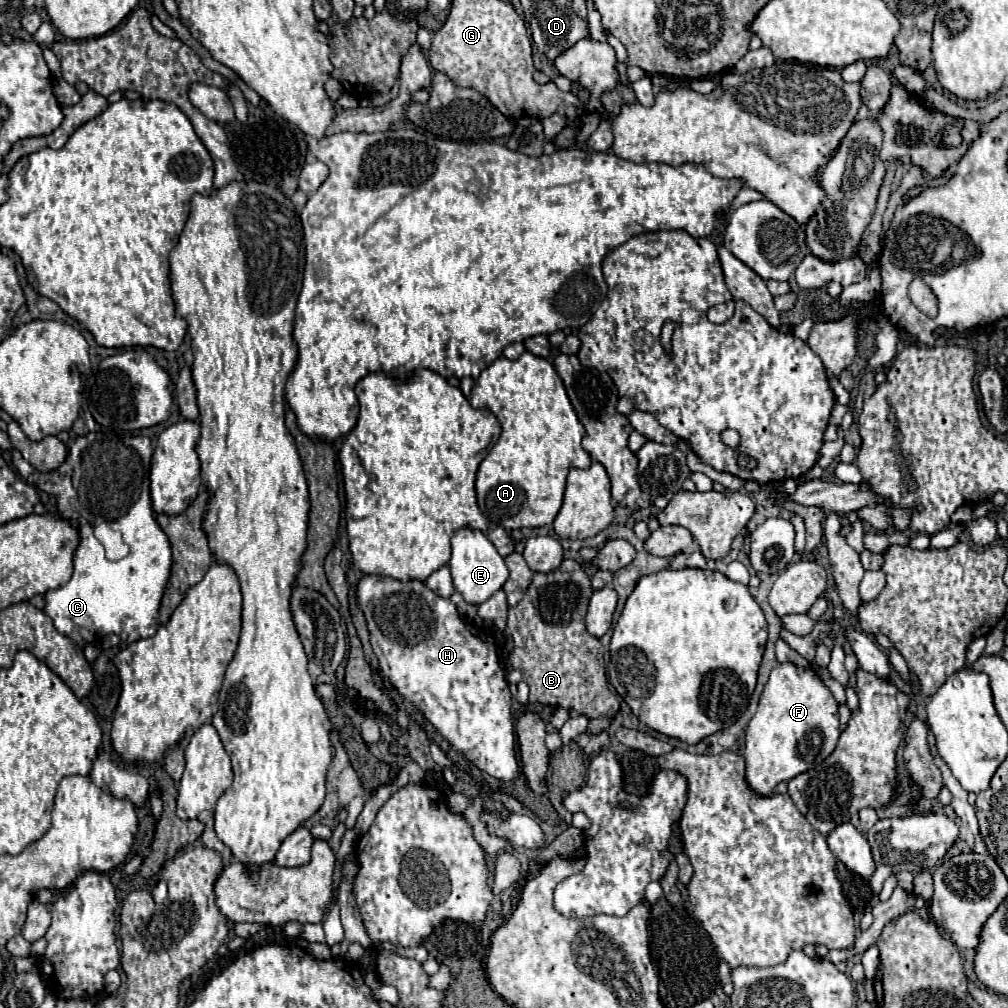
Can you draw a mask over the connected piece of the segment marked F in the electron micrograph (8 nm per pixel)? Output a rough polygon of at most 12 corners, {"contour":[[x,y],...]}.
{"contour":[[773,668],[747,726],[745,780],[763,796],[839,740],[813,670]]}

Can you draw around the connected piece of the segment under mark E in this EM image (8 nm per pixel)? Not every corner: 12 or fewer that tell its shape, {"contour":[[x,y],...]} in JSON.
{"contour":[[457,530],[449,570],[467,604],[491,598],[509,576],[481,530]]}

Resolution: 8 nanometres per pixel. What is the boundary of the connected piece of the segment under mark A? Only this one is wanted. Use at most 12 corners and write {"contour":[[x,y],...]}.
{"contour":[[501,356],[469,402],[501,436],[477,470],[483,516],[551,524],[585,428],[545,358]]}

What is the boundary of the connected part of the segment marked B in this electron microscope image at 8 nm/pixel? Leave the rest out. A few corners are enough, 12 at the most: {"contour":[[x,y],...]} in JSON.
{"contour":[[573,558],[509,610],[529,702],[613,718],[591,580]]}

